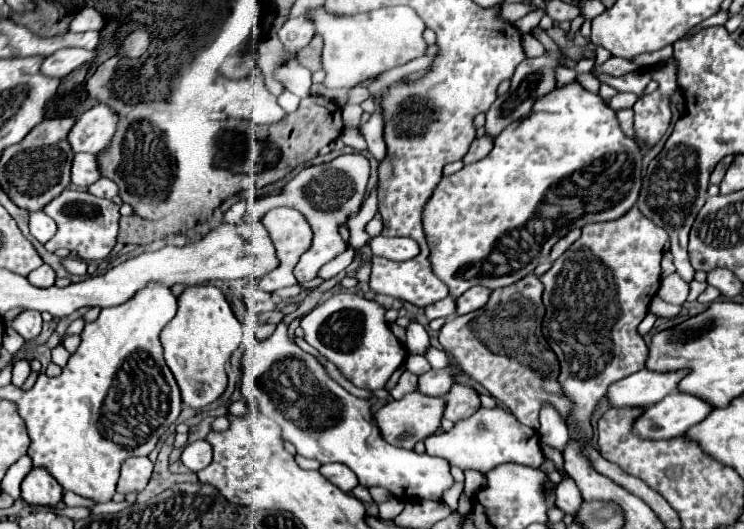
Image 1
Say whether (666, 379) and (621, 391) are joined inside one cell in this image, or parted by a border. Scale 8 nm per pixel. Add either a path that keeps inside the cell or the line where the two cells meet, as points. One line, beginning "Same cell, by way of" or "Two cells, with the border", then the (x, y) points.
Same cell, by way of (635, 397)

